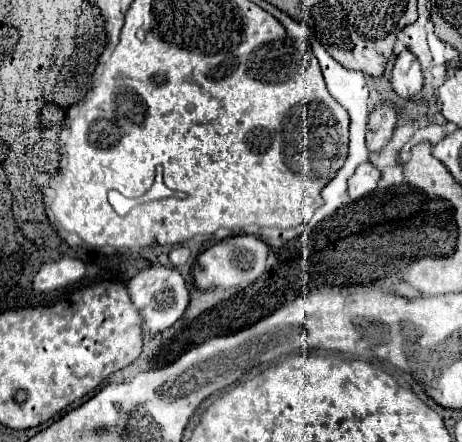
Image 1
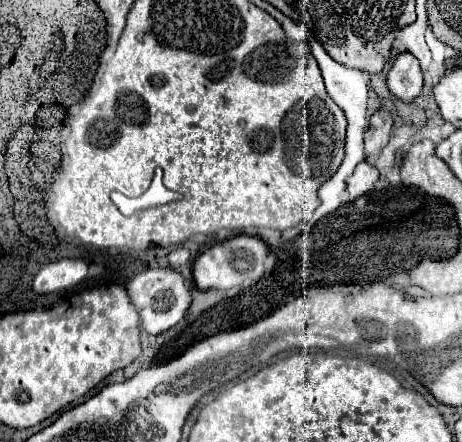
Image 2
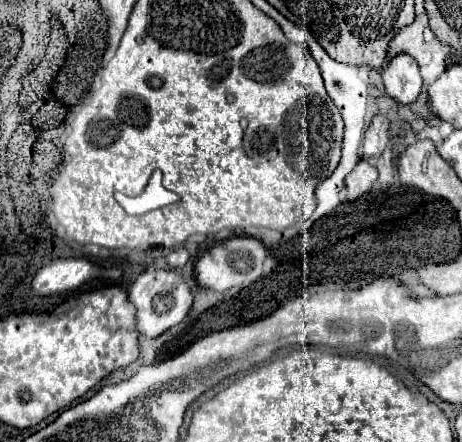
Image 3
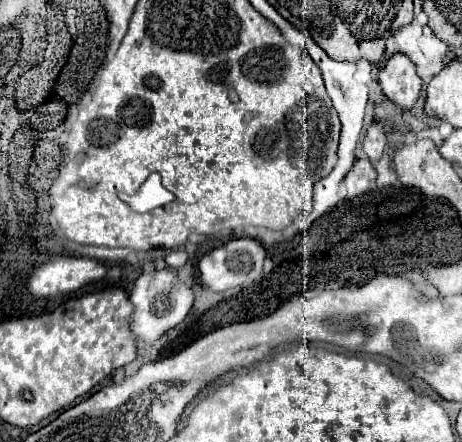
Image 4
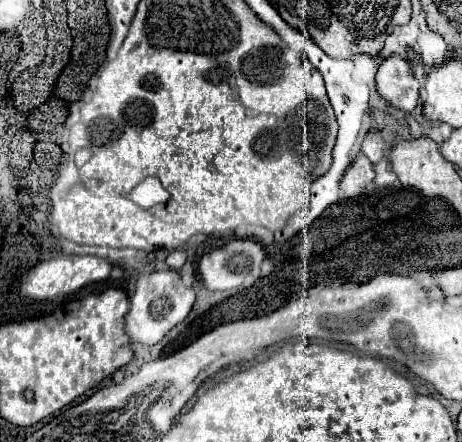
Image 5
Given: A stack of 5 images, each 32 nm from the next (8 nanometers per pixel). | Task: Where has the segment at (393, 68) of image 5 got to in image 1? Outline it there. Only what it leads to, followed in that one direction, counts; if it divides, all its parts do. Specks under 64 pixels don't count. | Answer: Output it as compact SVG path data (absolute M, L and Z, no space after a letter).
M402 50L396 56L396 64L392 70L392 86L402 98L412 98L422 88L422 72L420 62L410 50Z

